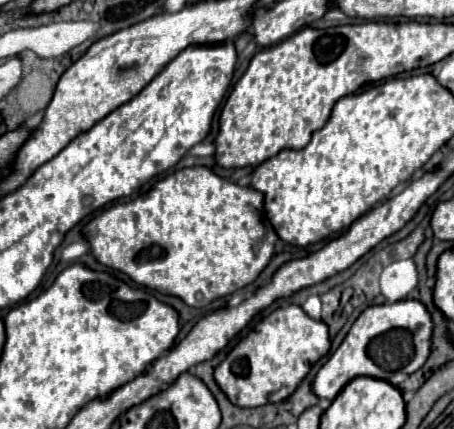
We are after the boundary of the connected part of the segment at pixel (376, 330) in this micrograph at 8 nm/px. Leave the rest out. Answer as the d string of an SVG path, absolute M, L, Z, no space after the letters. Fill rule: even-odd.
M408 299L390 305L372 305L360 313L340 347L328 357L312 381L318 399L334 399L354 377L374 377L398 387L408 375L418 371L430 355L432 319L420 301Z

